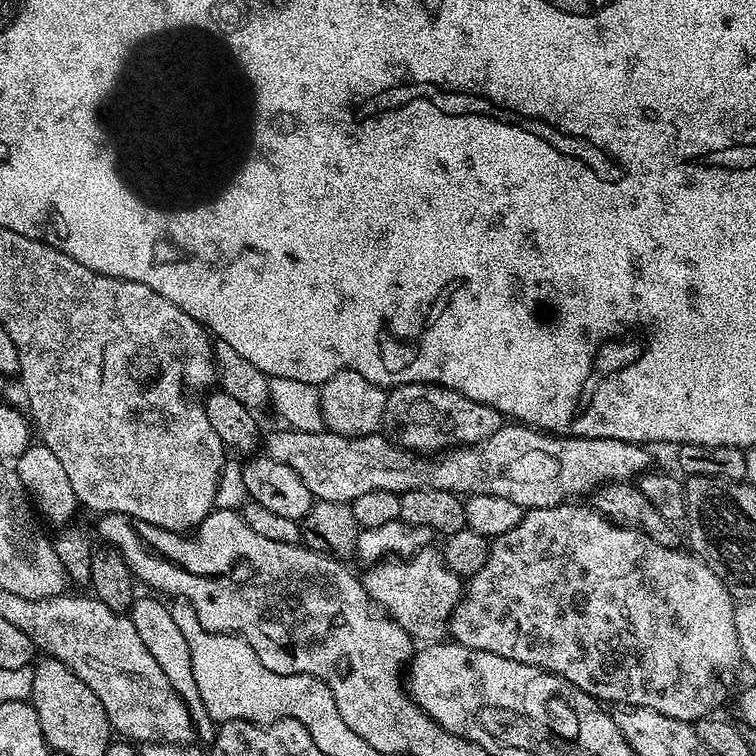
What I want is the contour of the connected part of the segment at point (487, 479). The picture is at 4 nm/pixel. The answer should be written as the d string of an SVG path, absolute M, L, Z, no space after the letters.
M519 422L505 423L490 438L481 444L469 444L447 449L429 458L424 454L407 451L393 442L387 435L339 436L327 430L318 432L298 432L295 428L281 427L281 432L267 433L266 455L272 460L290 466L316 500L351 504L361 494L370 494L370 490L390 490L397 494L418 490L419 488L437 488L454 492L467 498L478 494L494 494L494 498L506 498L519 508L549 508L587 497L604 484L632 482L640 473L649 471L652 456L643 444L631 444L614 438L582 438L581 436L554 436L538 428L530 428Z

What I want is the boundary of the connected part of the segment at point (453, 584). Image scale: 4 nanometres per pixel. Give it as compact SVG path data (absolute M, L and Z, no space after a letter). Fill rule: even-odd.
M435 547L423 548L420 552L407 558L389 558L381 563L373 564L363 573L364 589L368 591L368 597L377 609L383 610L386 615L402 630L406 630L413 641L416 642L440 642L445 639L448 630L448 619L456 609L462 595L462 580L446 566L443 555L435 552Z

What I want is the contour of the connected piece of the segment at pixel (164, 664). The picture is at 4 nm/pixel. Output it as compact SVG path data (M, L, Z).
M167 603L165 605L154 605L152 612L146 613L142 618L139 617L136 629L138 634L142 634L142 643L146 646L146 650L150 650L154 662L158 662L162 674L166 674L166 679L169 680L170 686L174 686L178 698L182 698L182 702L192 719L192 730L195 739L197 741L201 740L199 741L201 745L211 745L212 739L216 737L218 724L217 721L210 718L210 714L202 702L202 694L198 694L198 685L194 682L190 647L188 647L182 631L175 624L171 607Z

